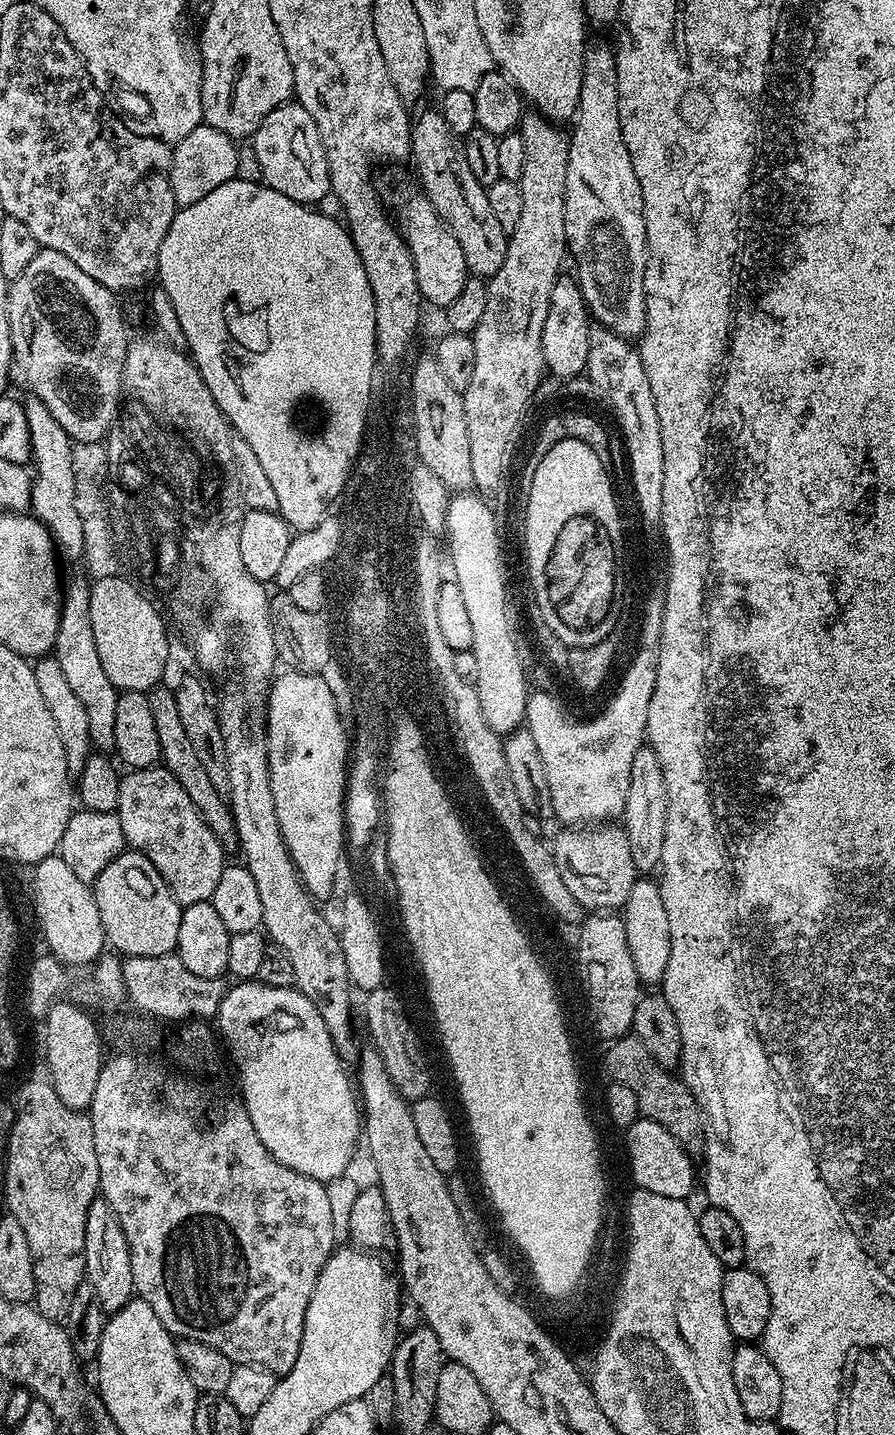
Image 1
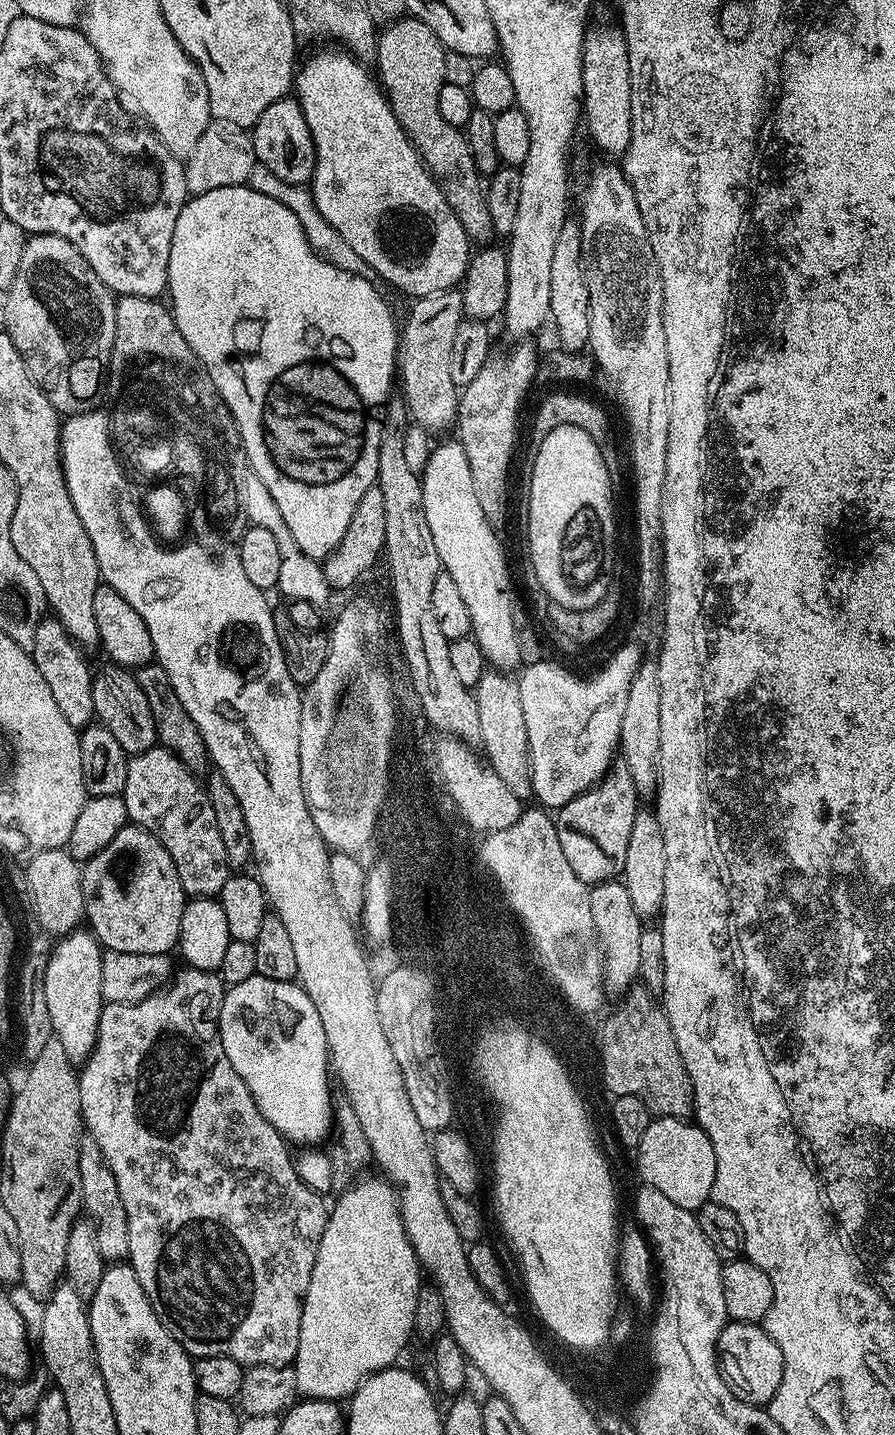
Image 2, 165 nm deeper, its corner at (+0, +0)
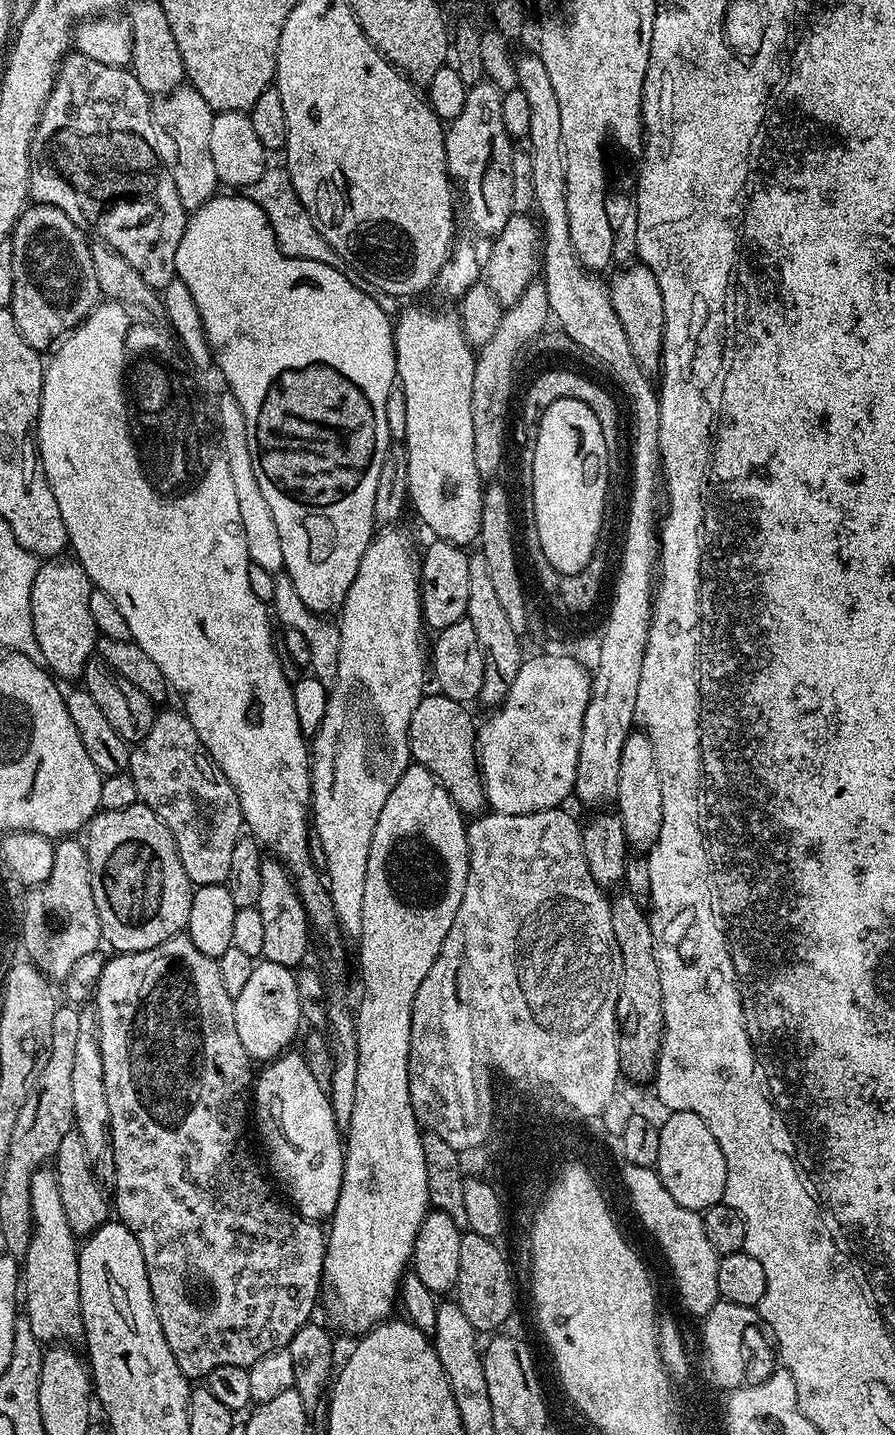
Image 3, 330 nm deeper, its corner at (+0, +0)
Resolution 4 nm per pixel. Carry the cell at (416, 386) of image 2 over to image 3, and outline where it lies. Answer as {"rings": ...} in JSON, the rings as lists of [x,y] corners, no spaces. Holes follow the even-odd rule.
{"rings":[[[487,82],[473,83],[468,90],[468,101],[458,114],[458,118],[447,125],[444,138],[444,149],[448,155],[448,175],[458,189],[458,227],[454,232],[454,243],[448,261],[442,265],[436,275],[435,291],[449,296],[452,302],[459,301],[470,286],[481,279],[486,258],[490,258],[490,246],[494,246],[496,236],[502,234],[506,222],[512,217],[512,154],[514,141],[506,134],[502,126],[502,110],[499,105],[502,94],[496,87]]]}

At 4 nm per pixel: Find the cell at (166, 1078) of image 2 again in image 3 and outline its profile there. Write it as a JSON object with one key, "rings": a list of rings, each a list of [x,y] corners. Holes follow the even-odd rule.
{"rings":[[[184,934],[170,938],[150,950],[125,952],[111,958],[113,960],[109,959],[101,970],[101,976],[95,979],[94,1017],[96,1041],[100,1044],[102,1056],[106,1106],[110,1106],[116,1167],[114,1212],[120,1215],[117,1216],[119,1223],[125,1224],[134,1238],[138,1238],[138,1246],[142,1246],[142,1258],[146,1262],[146,1274],[150,1278],[158,1322],[162,1322],[162,1334],[166,1334],[166,1342],[170,1342],[170,1350],[175,1354],[185,1376],[207,1377],[208,1372],[219,1364],[248,1369],[258,1362],[258,1358],[287,1349],[300,1327],[313,1319],[312,1307],[318,1304],[322,1292],[326,1232],[317,1221],[308,1220],[296,1211],[283,1195],[276,1196],[269,1173],[260,1169],[250,1149],[240,1148],[244,1144],[244,1131],[248,1128],[250,1116],[250,1096],[244,1091],[253,1087],[254,1061],[246,1054],[246,1046],[242,1046],[238,1038],[238,1030],[234,1026],[234,997],[226,994],[226,986],[222,986],[219,963],[213,957],[202,954],[202,950],[198,950],[198,946],[194,946],[194,942]]]}

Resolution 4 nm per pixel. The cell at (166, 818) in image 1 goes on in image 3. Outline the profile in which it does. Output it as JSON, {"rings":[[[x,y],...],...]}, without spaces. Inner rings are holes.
{"rings":[[[161,711],[157,715],[154,726],[150,730],[150,734],[146,734],[146,738],[142,738],[139,744],[135,745],[128,753],[128,775],[134,778],[134,786],[138,786],[138,794],[140,795],[139,803],[145,804],[150,810],[154,810],[154,814],[158,814],[158,818],[170,830],[170,834],[174,838],[174,842],[178,846],[178,854],[182,858],[182,866],[186,870],[186,874],[190,878],[193,886],[201,884],[223,884],[227,885],[228,875],[230,874],[230,861],[234,855],[234,842],[238,835],[238,831],[244,824],[244,815],[240,809],[240,799],[238,794],[230,786],[230,782],[226,778],[226,774],[222,774],[222,770],[212,761],[212,755],[208,752],[208,748],[200,741],[198,734],[194,730],[194,726],[184,715],[183,711],[176,712]]]}

